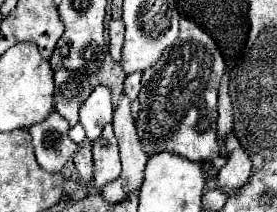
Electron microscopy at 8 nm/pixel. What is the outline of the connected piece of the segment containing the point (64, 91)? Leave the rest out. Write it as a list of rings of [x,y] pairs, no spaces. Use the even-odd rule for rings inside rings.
[[[56,69],[54,71],[56,91],[54,91],[54,109],[68,119],[70,127],[78,123],[78,109],[92,93],[92,85],[88,75],[82,75],[78,71],[66,71]]]

